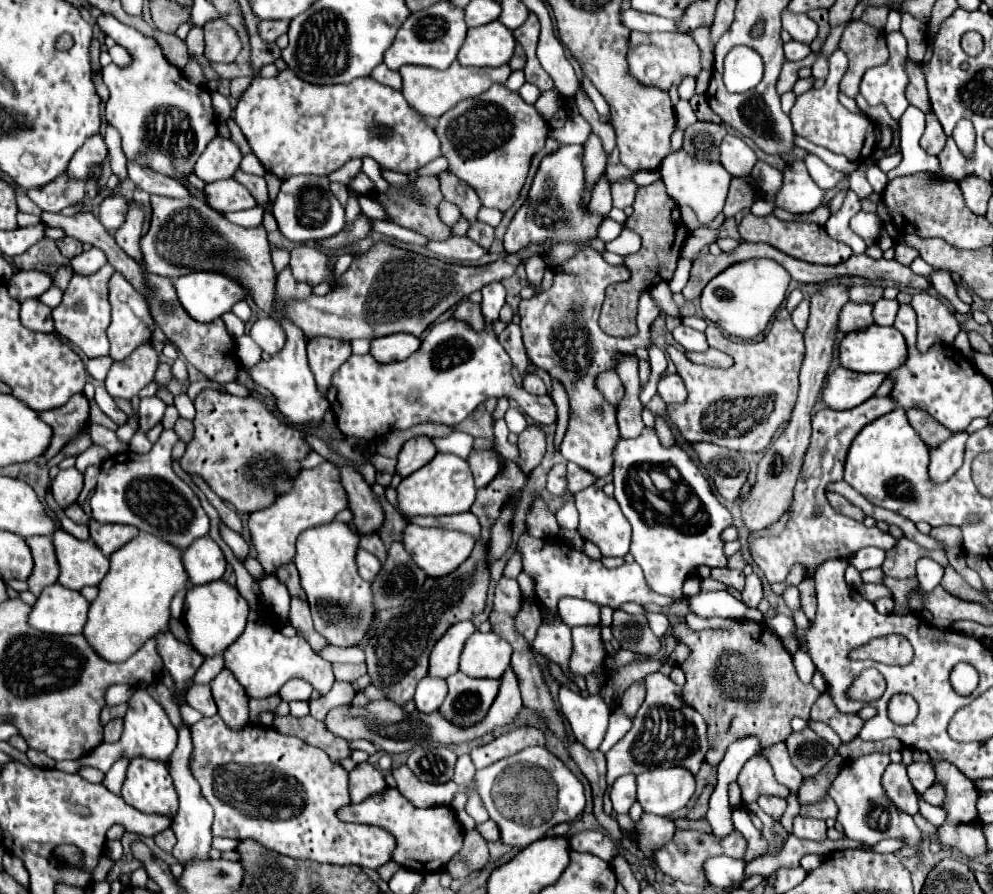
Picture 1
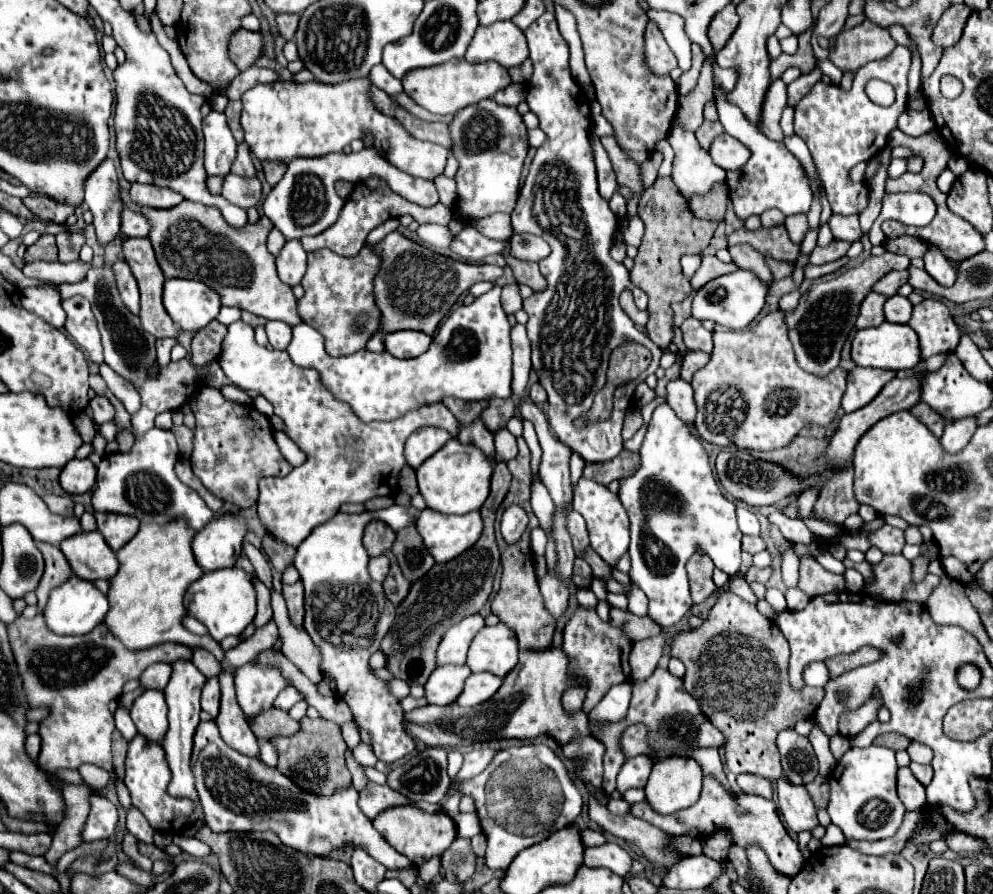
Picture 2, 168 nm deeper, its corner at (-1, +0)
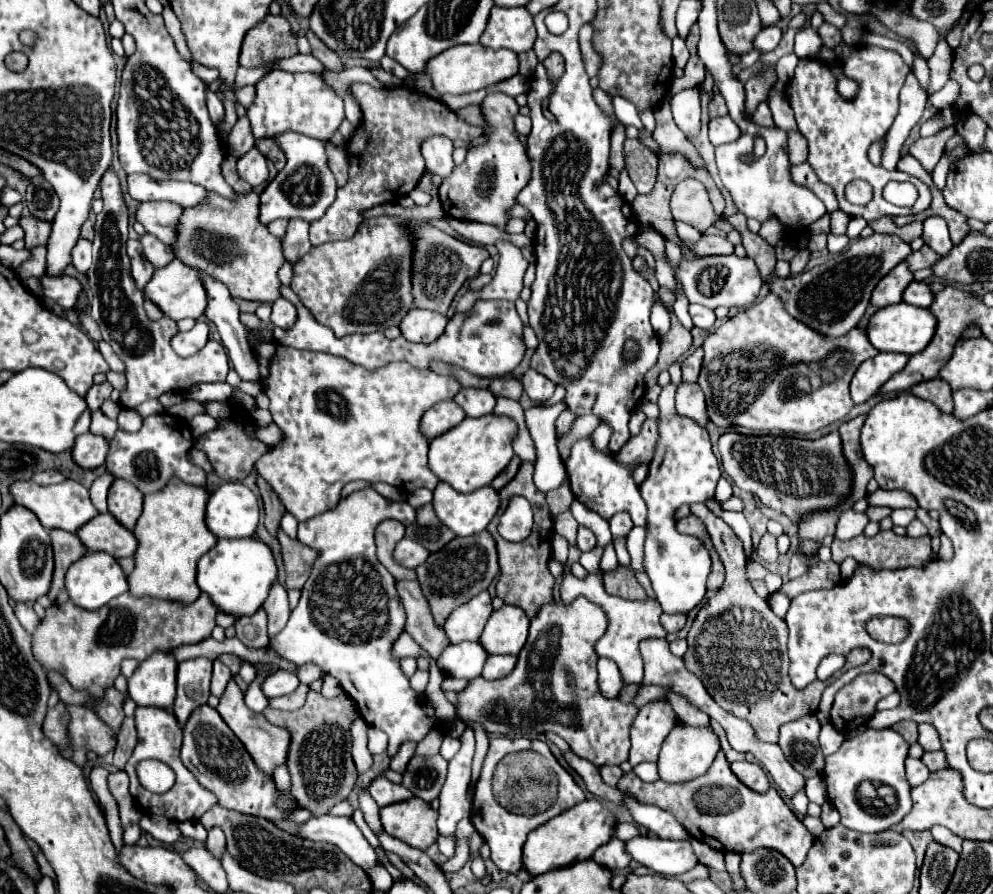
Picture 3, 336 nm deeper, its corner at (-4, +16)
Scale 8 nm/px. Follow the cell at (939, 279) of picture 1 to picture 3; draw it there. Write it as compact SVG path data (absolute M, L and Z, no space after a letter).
M929 216L923 222L923 240L927 246L931 246L941 256L947 256L949 250L953 248L949 230L947 230L947 222L941 216Z

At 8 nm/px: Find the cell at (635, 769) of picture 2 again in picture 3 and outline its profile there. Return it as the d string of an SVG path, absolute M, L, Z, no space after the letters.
M657 700L639 708L631 724L631 754L633 766L641 762L657 762L665 736L675 728L675 712L669 702Z

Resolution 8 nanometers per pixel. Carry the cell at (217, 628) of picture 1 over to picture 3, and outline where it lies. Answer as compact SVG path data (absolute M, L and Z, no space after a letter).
M257 538L217 540L217 544L199 560L197 584L211 596L215 606L233 616L251 616L269 596L269 588L277 580L277 564L271 548Z

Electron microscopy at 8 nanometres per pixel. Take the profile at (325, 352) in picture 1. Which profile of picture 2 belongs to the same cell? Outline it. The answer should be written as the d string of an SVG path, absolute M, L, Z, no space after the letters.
M364 246L354 258L338 256L324 248L308 252L308 270L300 282L306 294L300 298L298 308L300 316L304 316L302 320L324 336L326 352L330 356L350 356L352 352L362 350L368 338L376 334L380 312L374 306L372 280L378 270L380 258L368 246Z

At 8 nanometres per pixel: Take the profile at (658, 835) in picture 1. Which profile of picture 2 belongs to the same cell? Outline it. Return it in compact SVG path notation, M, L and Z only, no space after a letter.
M710 776L704 778L704 786L702 786L702 794L700 794L698 802L686 810L680 810L680 812L674 812L668 816L660 816L650 808L650 804L640 802L640 804L632 806L632 814L668 834L674 834L674 836L682 836L688 828L698 828L702 836L712 834L716 828L730 828L734 832L734 844L738 844L742 848L748 844L760 844L766 850L772 866L786 876L796 876L796 872L800 872L800 868L804 864L804 858L798 850L798 842L788 836L786 828L782 826L782 822L778 818L776 804L772 800L766 800L760 796L750 796L750 794L738 794L738 798L732 800L732 796Z

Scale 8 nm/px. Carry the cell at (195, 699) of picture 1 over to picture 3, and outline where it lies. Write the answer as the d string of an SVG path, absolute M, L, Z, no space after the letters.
M215 660L213 662L213 680L211 680L211 694L215 694L215 696L221 696L223 692L225 692L225 686L227 686L227 682L233 678L233 674L231 674L231 670L225 666L225 664L221 664L219 660Z

